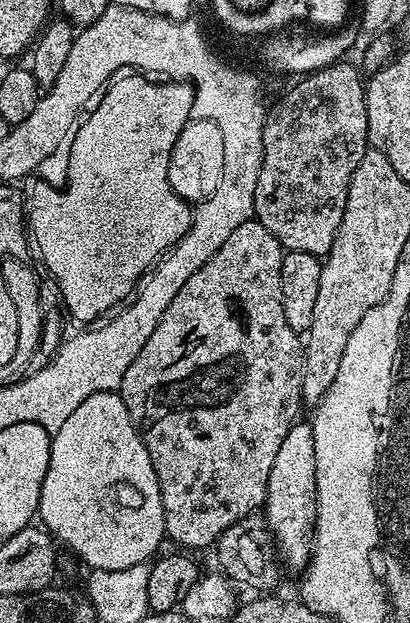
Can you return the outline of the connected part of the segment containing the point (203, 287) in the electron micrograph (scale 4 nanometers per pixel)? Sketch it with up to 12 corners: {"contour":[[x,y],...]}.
{"contour":[[257,219],[176,291],[120,392],[166,537],[265,506],[304,341]]}

